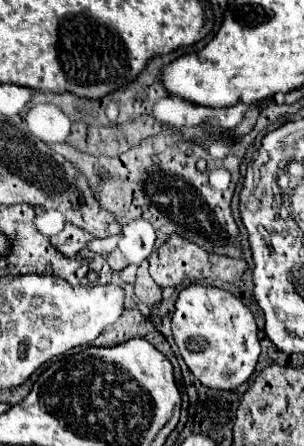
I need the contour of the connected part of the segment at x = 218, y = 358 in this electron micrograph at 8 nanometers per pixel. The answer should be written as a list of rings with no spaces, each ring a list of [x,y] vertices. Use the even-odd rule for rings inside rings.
[[[189,286],[179,292],[171,322],[173,322],[173,340],[179,346],[179,352],[185,364],[189,366],[189,370],[193,372],[193,376],[203,386],[215,390],[235,390],[237,386],[241,386],[237,384],[237,380],[243,380],[243,384],[249,380],[249,376],[255,370],[257,356],[261,352],[259,338],[257,338],[257,324],[253,320],[251,310],[231,292],[221,288],[211,288],[211,286]]]

